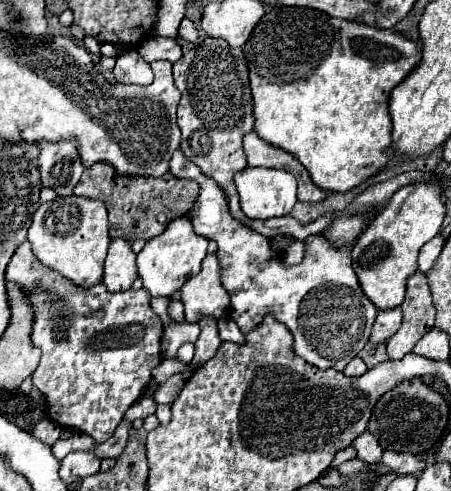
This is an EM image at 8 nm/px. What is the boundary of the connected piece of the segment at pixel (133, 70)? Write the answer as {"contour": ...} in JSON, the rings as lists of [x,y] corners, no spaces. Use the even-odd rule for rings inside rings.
{"contour":[[[135,49],[119,55],[113,71],[115,71],[115,81],[127,83],[127,85],[129,83],[149,85],[153,81],[153,71],[149,63]]]}

